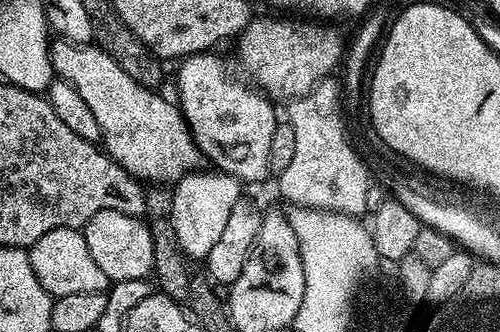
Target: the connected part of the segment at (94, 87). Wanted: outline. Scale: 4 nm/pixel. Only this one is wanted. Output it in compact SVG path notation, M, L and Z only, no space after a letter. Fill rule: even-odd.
M57 39L51 45L50 55L53 73L70 86L74 86L74 90L82 94L82 102L86 102L94 118L98 118L104 151L130 175L141 182L152 180L148 182L164 186L169 182L181 180L185 174L197 171L201 167L202 153L188 128L188 123L184 121L184 113L173 101L171 104L166 97L159 96L159 91L141 87L138 81L130 78L130 74L126 74L126 70L118 66L118 62L114 62L114 58L110 58L110 54L95 46L67 44L65 40Z

